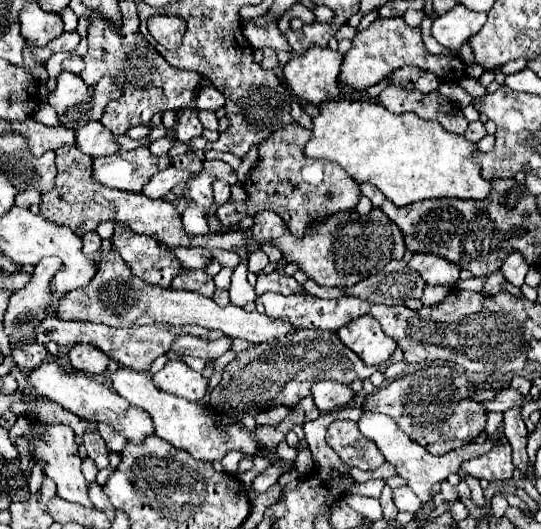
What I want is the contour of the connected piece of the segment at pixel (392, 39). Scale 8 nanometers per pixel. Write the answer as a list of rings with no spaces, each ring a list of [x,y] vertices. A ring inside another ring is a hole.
[[[400,16],[398,18],[378,18],[368,28],[360,30],[352,38],[352,48],[344,54],[344,64],[338,80],[346,86],[352,86],[356,90],[366,90],[380,80],[388,78],[394,70],[402,66],[416,66],[426,72],[434,72],[438,78],[448,82],[458,82],[464,78],[464,62],[458,60],[454,54],[440,54],[434,56],[426,50],[420,28],[410,28]],[[452,74],[452,76],[446,76]]]

